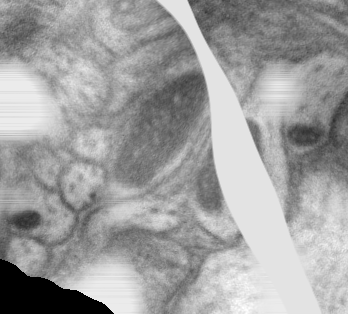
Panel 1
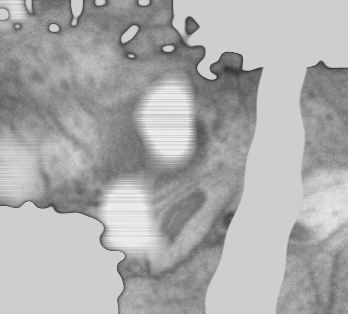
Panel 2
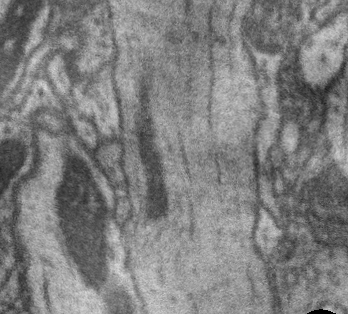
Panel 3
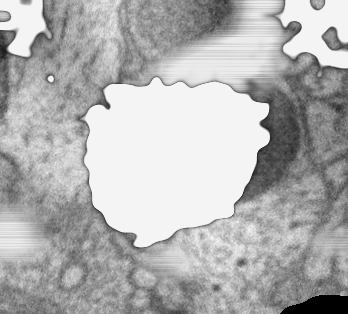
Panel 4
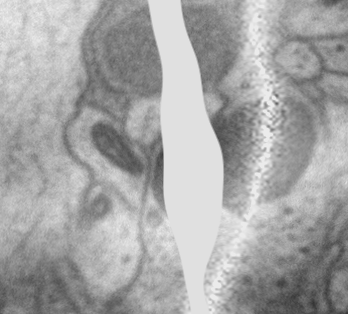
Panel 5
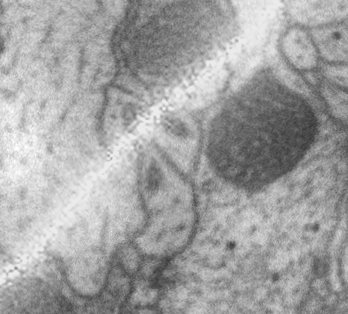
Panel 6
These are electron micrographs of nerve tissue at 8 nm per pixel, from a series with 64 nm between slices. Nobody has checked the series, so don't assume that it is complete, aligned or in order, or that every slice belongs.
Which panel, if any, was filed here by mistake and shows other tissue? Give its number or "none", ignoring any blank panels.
3

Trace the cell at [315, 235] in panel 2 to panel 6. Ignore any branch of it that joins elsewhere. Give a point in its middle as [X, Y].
[171, 205]

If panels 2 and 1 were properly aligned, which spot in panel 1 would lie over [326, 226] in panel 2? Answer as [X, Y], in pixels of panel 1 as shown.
[321, 117]

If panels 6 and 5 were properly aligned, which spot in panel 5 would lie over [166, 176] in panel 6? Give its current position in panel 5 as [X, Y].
[116, 202]

